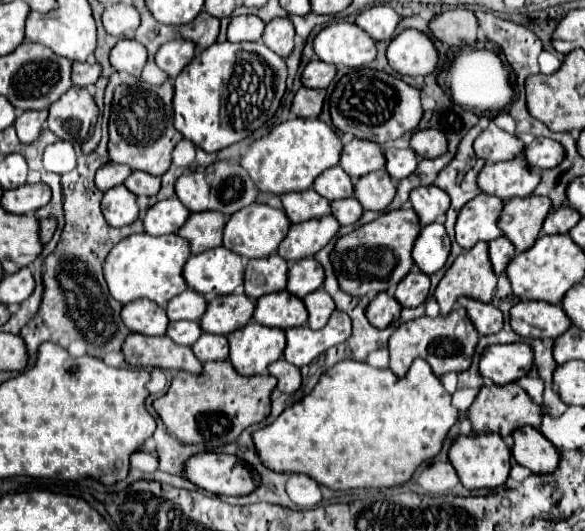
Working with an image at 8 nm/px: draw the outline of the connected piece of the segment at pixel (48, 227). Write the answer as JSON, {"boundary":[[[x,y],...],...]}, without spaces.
{"boundary":[[[45,218],[45,220],[41,220],[41,240],[43,240],[45,244],[53,238],[55,228],[57,228],[57,220],[55,220],[55,218]]]}

